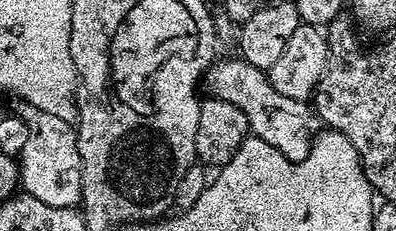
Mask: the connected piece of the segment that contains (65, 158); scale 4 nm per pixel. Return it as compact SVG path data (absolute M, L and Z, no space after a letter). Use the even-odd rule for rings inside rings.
M21 101L16 105L16 114L27 125L27 142L19 156L19 183L24 194L39 197L47 205L77 207L81 201L81 158L76 126L30 103Z

